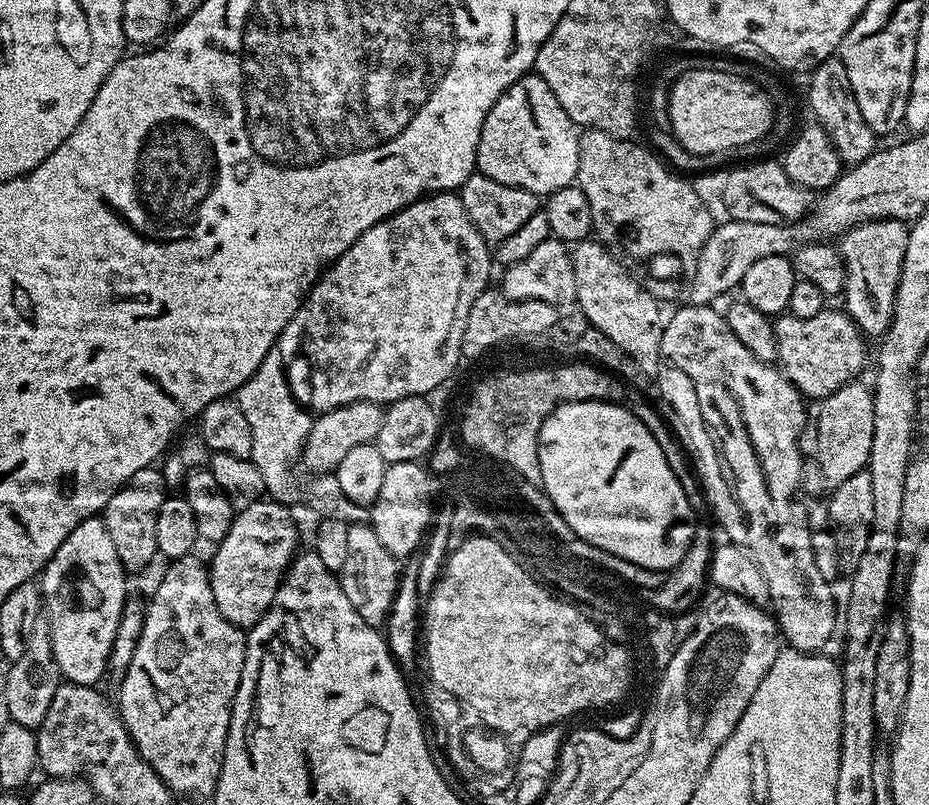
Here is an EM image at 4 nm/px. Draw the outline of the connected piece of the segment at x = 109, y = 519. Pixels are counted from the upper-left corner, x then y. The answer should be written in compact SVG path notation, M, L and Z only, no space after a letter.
M153 466L138 470L138 474L127 480L123 488L119 488L112 495L110 502L106 502L102 513L106 534L110 534L114 542L114 550L118 550L118 558L122 562L125 573L140 572L152 559L157 559L158 509L165 499L166 485L163 471Z

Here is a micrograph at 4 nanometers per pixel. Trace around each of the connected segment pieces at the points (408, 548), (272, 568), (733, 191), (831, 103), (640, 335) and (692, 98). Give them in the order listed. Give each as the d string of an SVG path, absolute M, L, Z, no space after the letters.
M414 460L387 465L381 492L370 505L370 523L382 546L386 546L394 557L407 558L415 553L433 523L434 500L432 496L428 497L428 478L425 465Z
M261 498L252 505L237 511L232 517L232 525L222 538L220 543L215 545L216 552L210 559L208 577L214 590L214 602L222 614L234 625L235 628L253 628L264 616L265 610L274 602L274 594L280 589L280 582L284 579L284 573L292 565L292 557L297 555L296 548L296 524L287 507L269 498Z
M772 158L759 162L744 162L724 180L720 196L724 199L727 215L742 222L762 222L763 224L794 224L808 215L814 200L809 189L798 186L784 173L783 163L776 164Z
M839 55L826 58L815 68L811 69L812 81L808 84L808 104L812 107L815 123L826 130L826 134L832 139L832 144L838 150L841 161L845 165L855 166L870 158L872 152L877 151L878 137L875 132L866 126L866 118L862 118L862 110L858 110L858 102L854 99L854 90L850 86L850 78L846 78L846 66L841 62Z
M589 238L571 249L572 265L576 267L575 303L591 327L602 330L610 342L622 346L643 372L654 374L660 365L665 317L660 317L655 298L602 245L595 242L600 243Z
M694 69L681 74L669 90L669 125L686 150L698 156L727 152L762 138L773 124L773 102L753 81L716 70Z

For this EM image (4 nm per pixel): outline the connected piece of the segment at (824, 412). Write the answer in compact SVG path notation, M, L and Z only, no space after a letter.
M860 380L849 381L818 405L812 458L822 469L825 487L834 489L851 475L863 471L873 445L874 406L873 391Z

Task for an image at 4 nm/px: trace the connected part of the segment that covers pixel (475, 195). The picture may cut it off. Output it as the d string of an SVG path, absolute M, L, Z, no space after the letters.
M473 172L459 188L458 195L470 222L482 234L488 247L488 253L497 265L517 264L522 258L538 246L538 242L549 239L546 210L541 197L514 186L506 186L502 182L494 182L494 178L486 178L481 172Z

